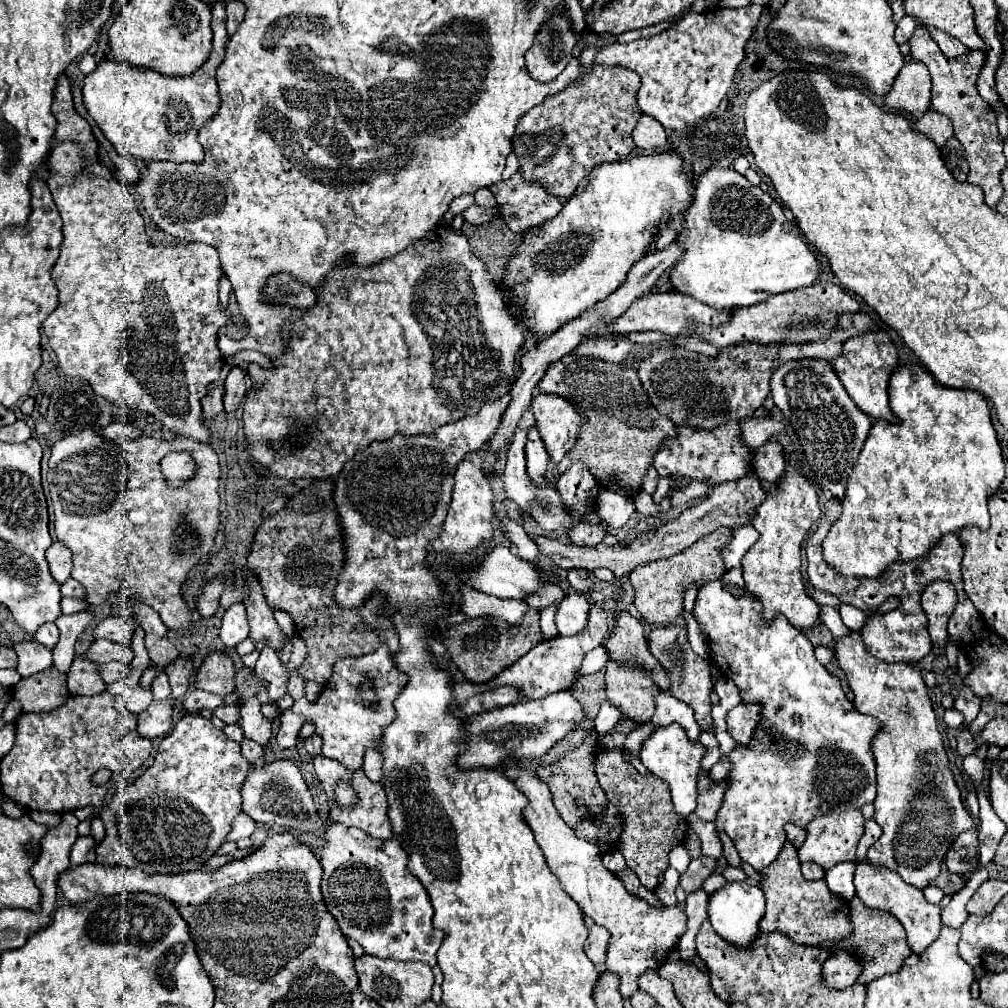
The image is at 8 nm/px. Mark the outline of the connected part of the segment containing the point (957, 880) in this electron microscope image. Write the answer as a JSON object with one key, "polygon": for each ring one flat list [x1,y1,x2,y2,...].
{"polygon":[[943,865,939,877,937,877,931,885,943,889,945,895,955,895,959,889,965,887,965,877,963,877,963,875,957,875,957,873,951,873,951,871]]}

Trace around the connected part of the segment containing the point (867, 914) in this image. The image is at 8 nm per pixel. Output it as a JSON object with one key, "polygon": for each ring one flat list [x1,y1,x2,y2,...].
{"polygon":[[853,897,851,899,851,921,853,921,853,937,833,943,833,947,829,951,839,949,839,947,853,949,859,963,863,965,863,971,859,975,861,983,869,983,877,977,883,977,883,975,893,973,903,967,903,959,911,951,905,941,905,929,901,929,901,923,891,913,881,911,881,909,871,909,871,907,863,905,863,901,859,897]]}

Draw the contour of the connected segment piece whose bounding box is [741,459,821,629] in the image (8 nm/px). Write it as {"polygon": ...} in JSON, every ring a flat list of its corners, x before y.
{"polygon":[[793,459,785,465,785,475,775,483,777,489,767,491,767,499,755,507,753,527,759,531,759,541,741,559,747,589,761,599,763,617,771,621,775,615,785,615,797,629,809,629,819,623,819,605,807,595,801,575,801,547,807,531,819,521,819,495,803,477]]}

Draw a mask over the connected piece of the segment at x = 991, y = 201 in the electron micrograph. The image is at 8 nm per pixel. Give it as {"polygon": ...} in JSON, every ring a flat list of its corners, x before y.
{"polygon":[[919,25,909,39,911,45,911,57,915,61,921,61,927,65,929,75,931,75,931,107,939,113,945,113,951,117,953,127,955,127,955,137,965,149,967,161,969,161,969,175,967,183,969,185,979,185,985,195,985,203,989,207,995,207,995,203,1001,199,1003,187,1001,187,1001,171,1005,169,1005,155,1003,155,1003,137,997,131,995,123,995,113,991,105,977,93,975,81,979,77,979,71,985,63,985,53,981,49,973,49,963,57,957,59,947,59,939,45,925,33,925,27]]}

